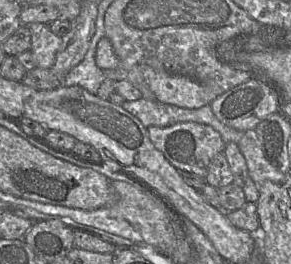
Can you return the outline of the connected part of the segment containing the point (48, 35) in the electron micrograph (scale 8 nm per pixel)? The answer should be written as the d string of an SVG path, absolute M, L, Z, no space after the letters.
M31 23L27 26L30 28L32 35L30 51L36 67L51 69L61 46L62 37L54 34L49 25L44 23Z

